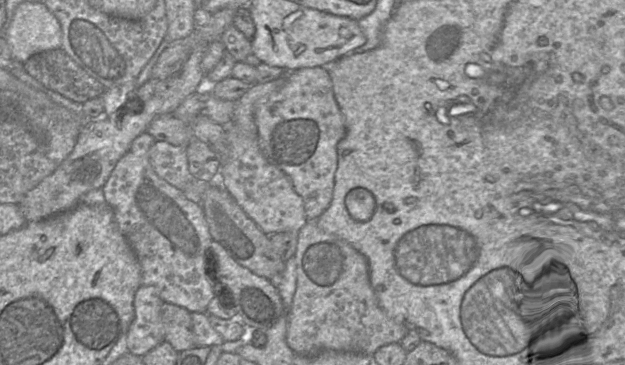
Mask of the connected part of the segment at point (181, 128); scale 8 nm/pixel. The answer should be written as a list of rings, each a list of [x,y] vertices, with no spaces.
[[[172,114],[157,116],[146,132],[157,141],[164,141],[174,146],[187,147],[193,138],[189,126]]]

